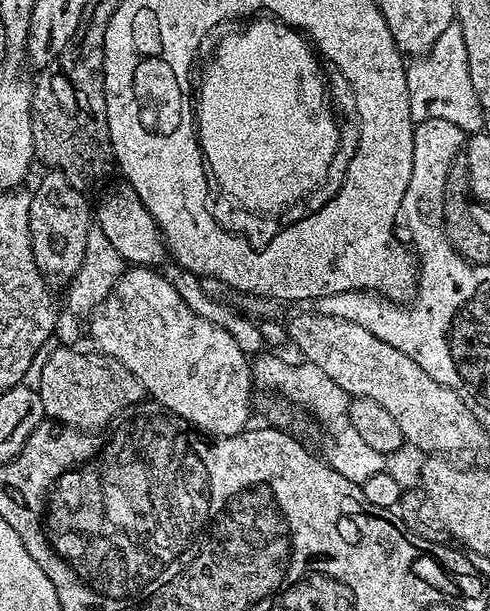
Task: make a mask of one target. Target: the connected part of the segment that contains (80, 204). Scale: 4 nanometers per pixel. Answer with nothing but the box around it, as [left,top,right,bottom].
[30,171,94,282]

